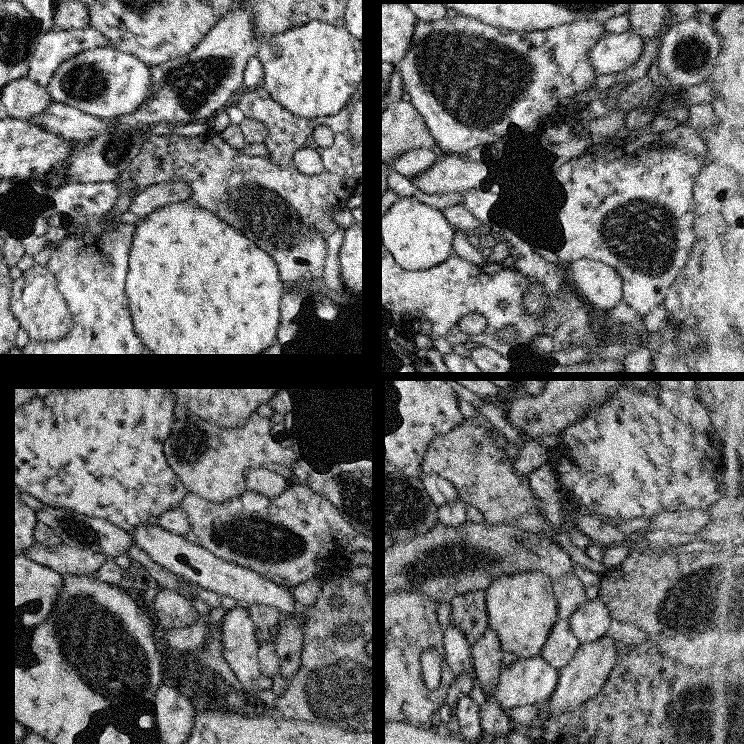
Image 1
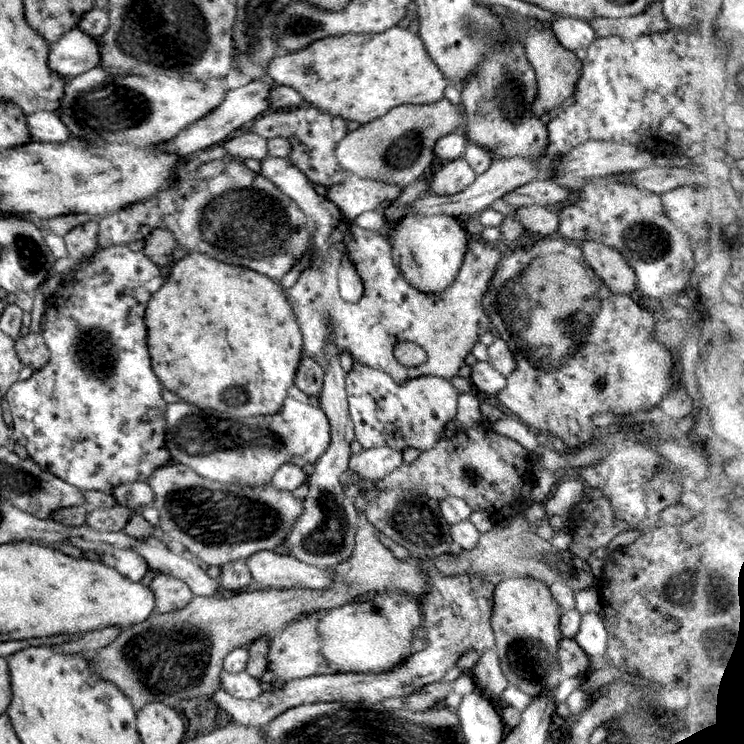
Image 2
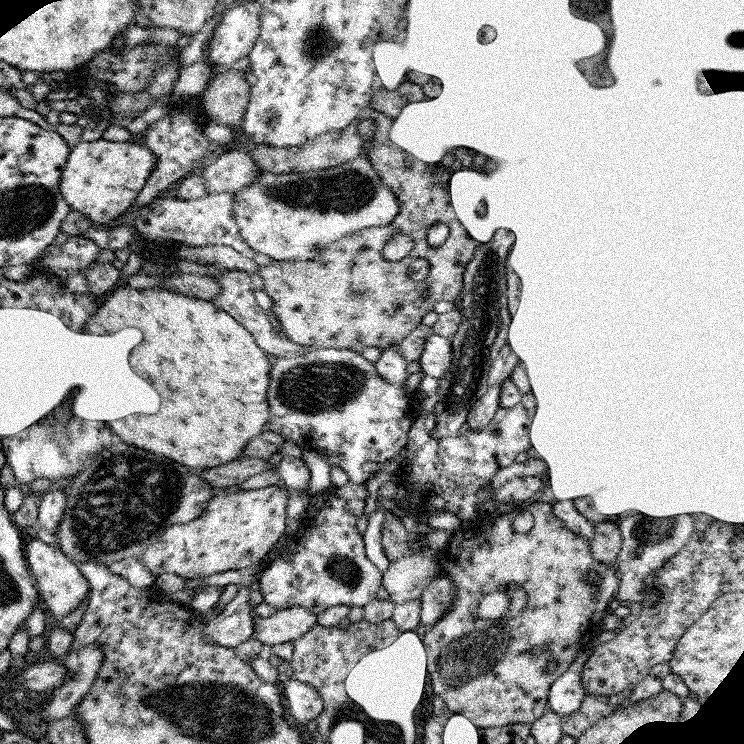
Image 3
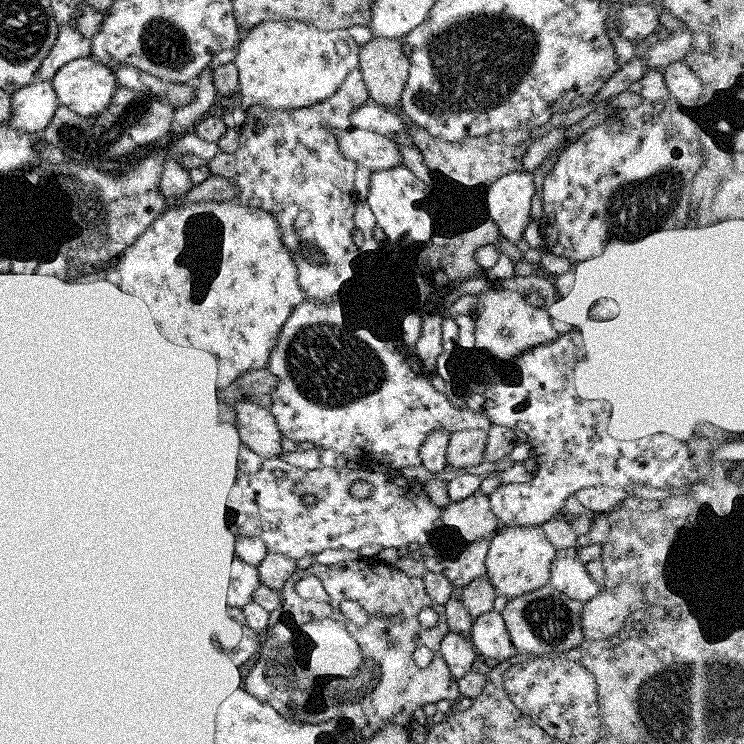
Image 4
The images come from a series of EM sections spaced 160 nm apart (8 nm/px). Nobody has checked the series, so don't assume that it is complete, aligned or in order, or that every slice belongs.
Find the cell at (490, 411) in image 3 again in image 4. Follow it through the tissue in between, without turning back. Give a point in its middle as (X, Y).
(500, 440)

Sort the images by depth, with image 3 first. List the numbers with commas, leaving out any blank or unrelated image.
3, 4, 1, 2

